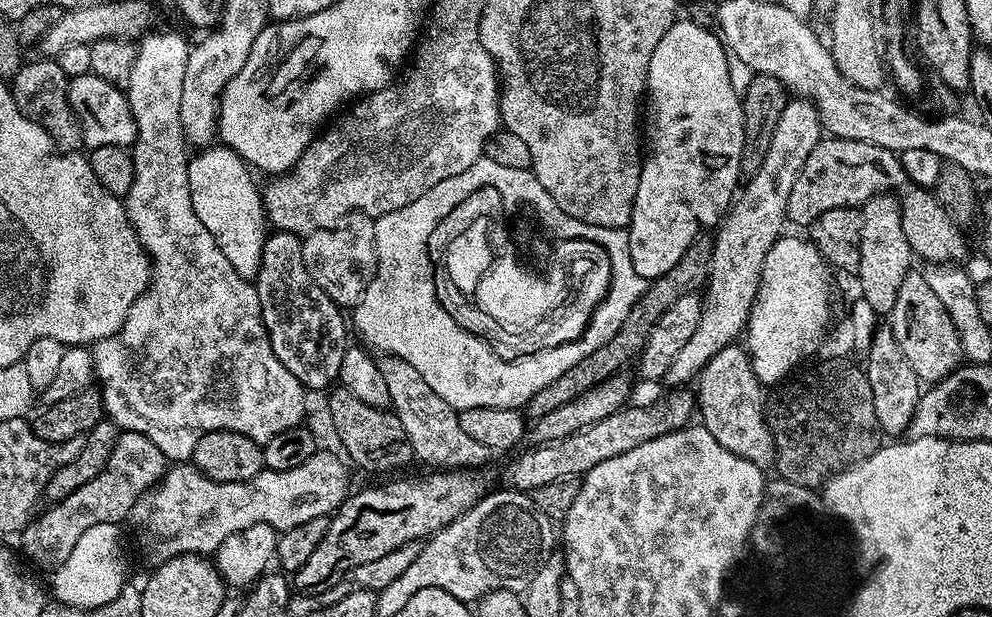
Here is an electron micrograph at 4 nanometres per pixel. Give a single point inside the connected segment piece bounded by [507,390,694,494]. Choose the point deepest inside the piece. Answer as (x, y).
(577, 454)

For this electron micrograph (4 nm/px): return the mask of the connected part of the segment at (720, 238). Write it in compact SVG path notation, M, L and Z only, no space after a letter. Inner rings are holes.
M789 99L778 118L778 126L774 126L774 138L770 138L770 150L766 150L766 158L762 158L758 174L747 177L745 184L748 185L739 189L726 215L715 229L712 266L706 291L702 296L703 311L700 313L700 321L694 334L690 334L690 342L686 342L686 346L682 346L682 350L678 350L678 354L674 354L668 364L663 378L665 385L691 385L699 377L706 362L710 362L710 358L714 358L718 350L733 343L739 332L741 335L745 331L748 314L760 285L762 262L766 262L770 246L774 246L774 242L780 239L786 228L786 202L790 202L790 190L794 190L794 182L798 182L798 174L802 174L802 166L806 166L806 158L810 158L810 150L814 150L821 139L819 111L812 101Z

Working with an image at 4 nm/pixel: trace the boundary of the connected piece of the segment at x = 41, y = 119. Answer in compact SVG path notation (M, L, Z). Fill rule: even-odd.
M39 58L21 63L15 76L11 77L10 87L12 97L18 110L27 120L33 120L50 138L55 140L56 147L61 152L79 153L84 148L84 139L80 137L80 127L76 121L74 110L68 101L68 81L70 77L65 74L56 58Z

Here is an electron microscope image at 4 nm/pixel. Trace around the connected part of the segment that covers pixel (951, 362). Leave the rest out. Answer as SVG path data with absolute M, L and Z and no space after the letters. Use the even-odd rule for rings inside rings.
M913 270L906 274L906 278L902 278L902 286L898 286L898 299L894 301L890 320L894 338L919 381L928 386L937 384L960 367L964 351L960 345L958 330L946 306L942 306L938 299L938 294L930 290L930 282L926 282L923 271Z

